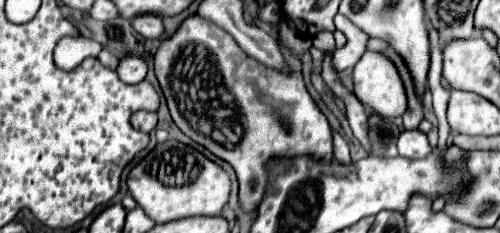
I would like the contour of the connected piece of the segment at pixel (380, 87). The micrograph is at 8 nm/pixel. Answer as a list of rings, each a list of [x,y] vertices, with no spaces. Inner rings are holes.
[[[365,52],[355,64],[353,94],[365,108],[371,108],[383,118],[395,118],[407,110],[407,98],[397,68],[379,52]]]

